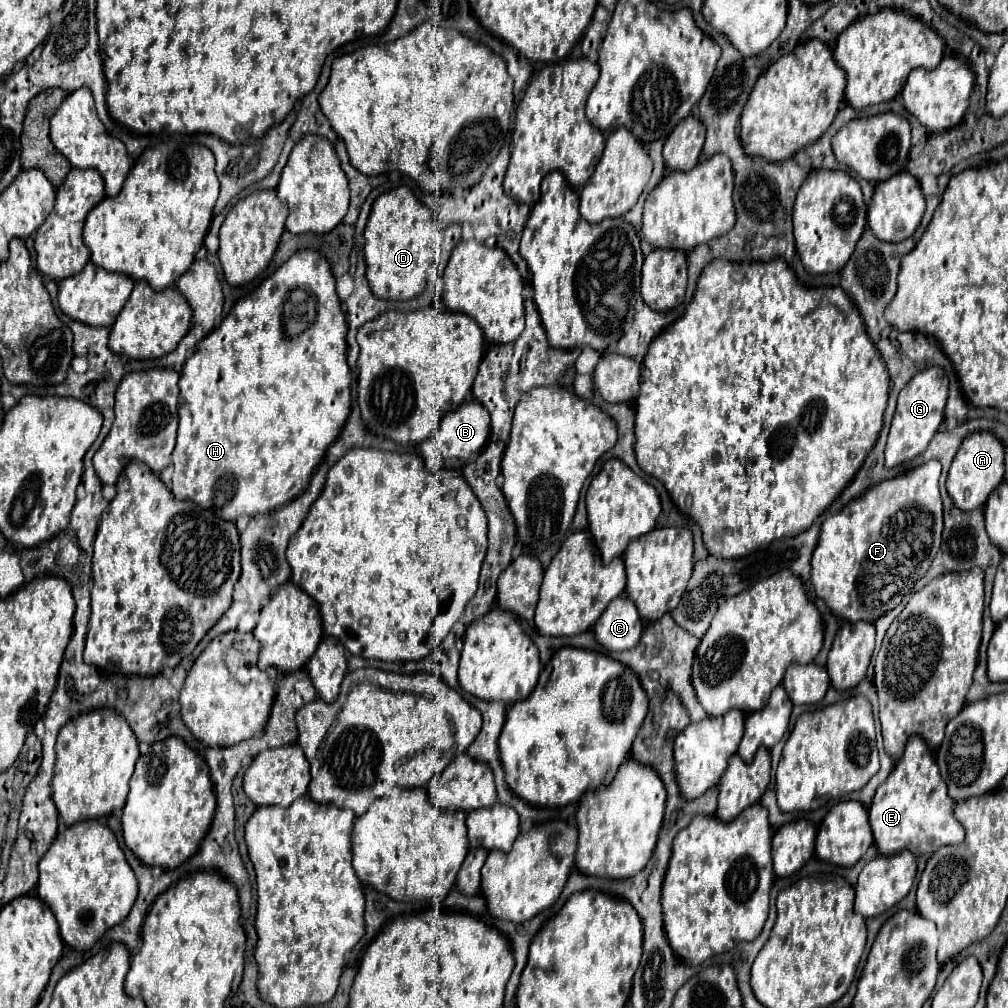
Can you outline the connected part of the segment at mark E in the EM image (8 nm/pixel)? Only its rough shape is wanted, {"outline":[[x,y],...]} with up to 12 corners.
{"outline":[[913,735],[879,785],[879,853],[961,843],[931,751]]}

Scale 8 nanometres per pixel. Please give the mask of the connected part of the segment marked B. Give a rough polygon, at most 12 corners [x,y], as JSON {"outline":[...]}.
{"outline":[[475,399],[419,445],[427,471],[463,469],[489,439],[489,413]]}

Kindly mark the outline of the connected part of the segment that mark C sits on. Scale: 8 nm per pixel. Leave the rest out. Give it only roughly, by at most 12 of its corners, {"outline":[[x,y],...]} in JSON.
{"outline":[[627,595],[593,625],[609,651],[639,643],[643,621]]}

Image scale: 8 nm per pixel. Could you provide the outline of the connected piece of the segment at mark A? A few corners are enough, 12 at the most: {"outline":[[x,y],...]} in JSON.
{"outline":[[969,435],[949,469],[961,511],[987,503],[1003,481],[1003,445]]}

